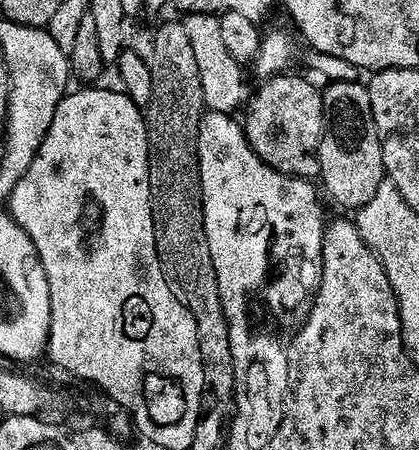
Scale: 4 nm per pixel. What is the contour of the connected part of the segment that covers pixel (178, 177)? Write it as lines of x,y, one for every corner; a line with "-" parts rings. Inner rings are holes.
166,22
154,34
154,55
149,55
150,71
152,72
152,96
150,104
145,111
146,131
148,132
148,144
150,145
150,195
152,196
152,212
154,213
154,231
156,232
156,252
162,265
162,271
166,277
168,288
192,312
196,320
198,329
198,339
200,340
200,356
202,357
202,367
206,369
206,384
209,393
219,400
230,400
234,396
234,385
236,384
236,364
232,360
232,344
230,343
230,326
226,322
226,313
222,307
222,297
220,296
220,284
216,280
216,268
212,264
212,252
208,252
208,232
204,228
204,208
202,207
202,181
200,180
200,164
198,163
198,141
200,140
200,120
206,113
206,101
204,100
204,88
200,84
200,67
196,65
196,51
192,49
192,40
188,40
188,32
185,25
179,22

